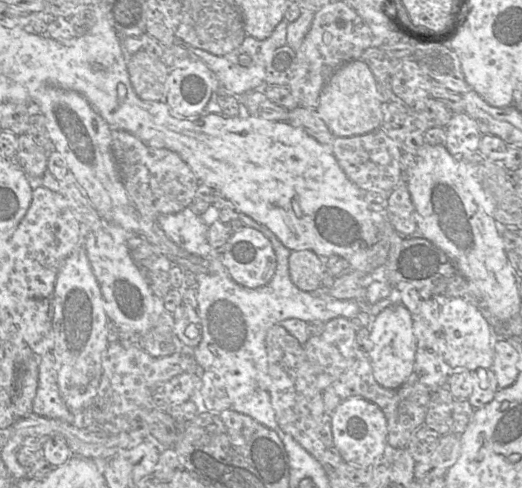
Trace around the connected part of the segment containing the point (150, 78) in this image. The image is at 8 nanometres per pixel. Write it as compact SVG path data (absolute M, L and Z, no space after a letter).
M141 49L131 55L127 63L131 84L137 95L145 101L160 101L165 96L165 83L169 67Z

